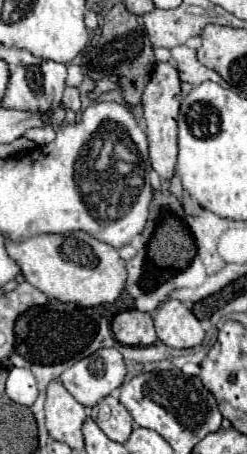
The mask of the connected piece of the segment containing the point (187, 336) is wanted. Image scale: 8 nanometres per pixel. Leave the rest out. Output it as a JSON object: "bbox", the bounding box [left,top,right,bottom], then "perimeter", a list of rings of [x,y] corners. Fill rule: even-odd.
{"bbox":[154,300,204,348],"perimeter":[[[166,300],[154,314],[158,338],[170,348],[192,348],[204,340],[198,318],[178,300]]]}

